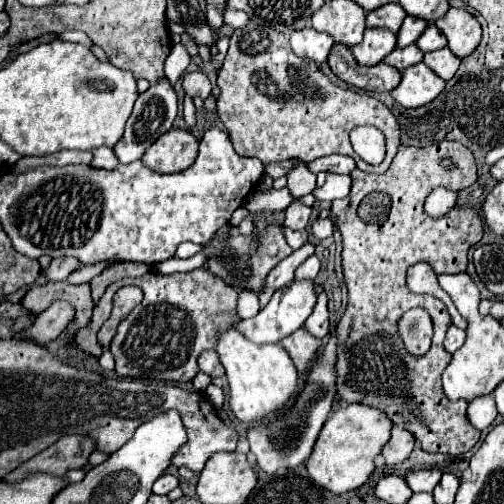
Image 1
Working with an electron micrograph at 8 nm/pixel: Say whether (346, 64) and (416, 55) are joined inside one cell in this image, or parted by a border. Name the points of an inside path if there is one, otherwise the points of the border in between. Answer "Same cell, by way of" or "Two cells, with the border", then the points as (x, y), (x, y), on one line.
Two cells, with the border (383, 62), (387, 63), (388, 65), (391, 65), (392, 67), (396, 67), (396, 69), (398, 69), (398, 71), (401, 72)

